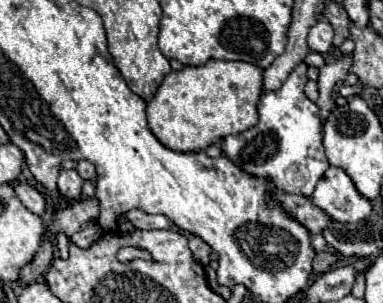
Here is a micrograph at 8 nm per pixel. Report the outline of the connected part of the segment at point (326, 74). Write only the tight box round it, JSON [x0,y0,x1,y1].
[316,54,352,124]

